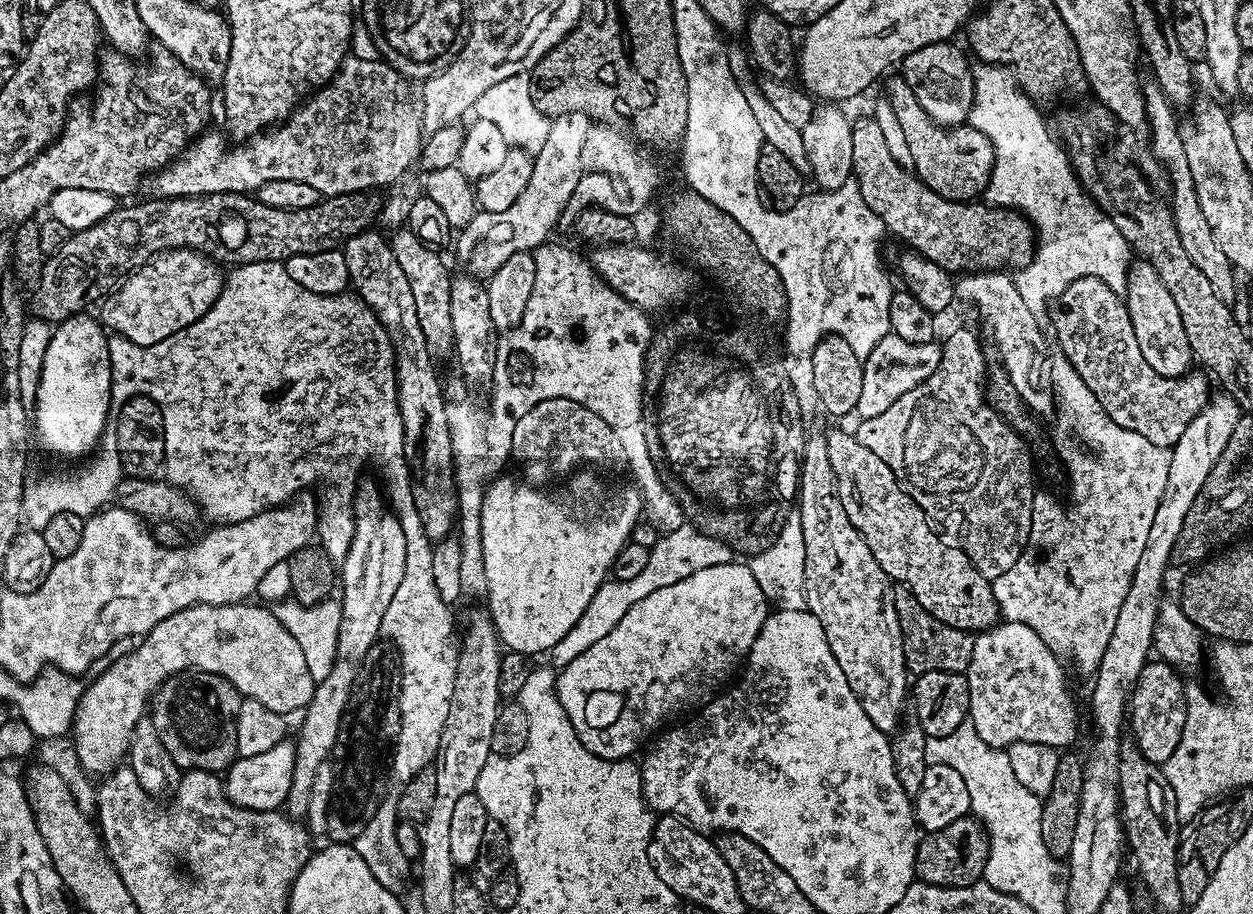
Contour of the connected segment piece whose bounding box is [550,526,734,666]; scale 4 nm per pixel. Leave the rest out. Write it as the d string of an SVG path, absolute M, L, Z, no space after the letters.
M673 527L672 531L663 533L658 543L649 549L649 562L644 567L642 574L637 574L629 580L615 578L605 580L602 587L597 590L596 597L590 602L590 606L582 614L582 618L570 630L570 634L566 634L566 638L562 638L562 642L558 642L550 649L550 657L552 656L553 660L551 663L556 666L566 665L574 658L578 658L578 654L582 654L582 650L594 646L594 642L598 642L598 638L606 638L606 634L610 634L610 630L614 630L614 626L618 626L618 622L626 614L626 610L630 610L635 604L642 602L642 598L646 598L646 594L654 594L654 590L662 590L662 586L674 586L674 582L682 582L682 578L690 578L690 574L694 574L694 570L729 563L733 556L731 546L706 534L701 528Z

